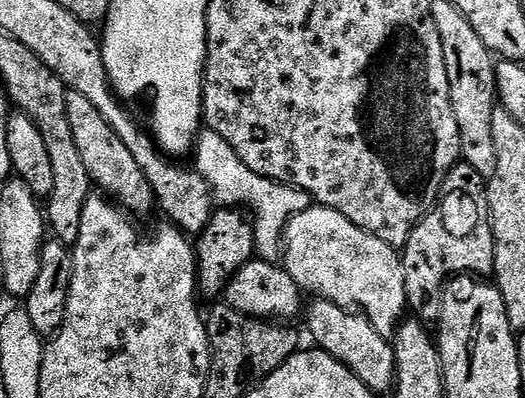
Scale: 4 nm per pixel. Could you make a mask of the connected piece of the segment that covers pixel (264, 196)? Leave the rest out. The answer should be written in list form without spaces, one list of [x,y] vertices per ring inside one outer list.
[[[212,129],[200,132],[193,150],[194,168],[203,176],[212,198],[223,207],[242,207],[249,211],[255,226],[255,252],[262,260],[272,263],[281,257],[283,228],[301,211],[311,208],[313,202],[308,193],[295,188],[294,184],[271,181],[268,177],[257,175],[237,159],[233,147],[221,139]]]

